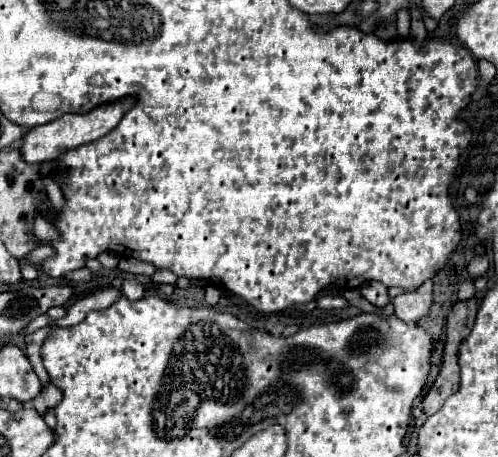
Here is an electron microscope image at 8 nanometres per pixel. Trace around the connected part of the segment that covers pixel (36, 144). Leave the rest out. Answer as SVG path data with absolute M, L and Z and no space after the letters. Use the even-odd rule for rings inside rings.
M123 99L123 101L115 101L115 103L107 103L107 105L101 105L85 115L75 115L75 113L69 113L69 115L63 115L51 123L45 123L45 125L39 125L39 127L33 127L25 133L25 137L21 139L21 157L27 159L27 163L43 163L43 161L53 161L57 159L61 153L69 151L69 149L75 149L79 145L85 145L85 143L91 143L103 135L107 135L113 127L117 127L117 123L121 121L121 117L125 115L125 111L131 107L131 103L135 103L133 99Z

